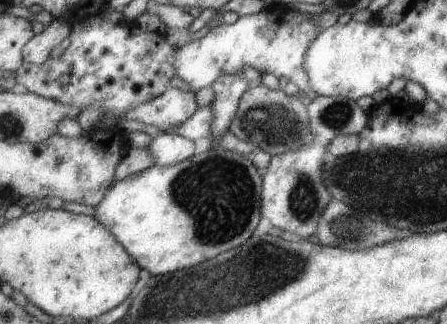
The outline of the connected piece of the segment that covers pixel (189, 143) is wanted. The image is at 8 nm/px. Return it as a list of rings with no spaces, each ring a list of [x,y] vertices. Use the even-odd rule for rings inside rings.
[[[164,131],[154,137],[146,148],[152,153],[158,166],[172,166],[193,157],[196,153],[195,147],[193,140]]]

